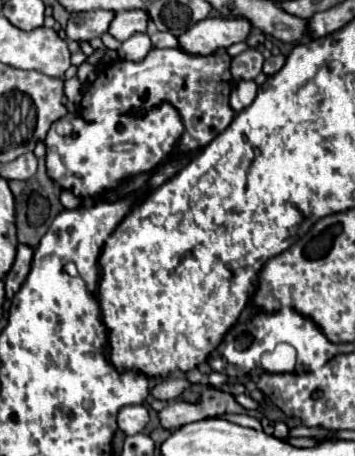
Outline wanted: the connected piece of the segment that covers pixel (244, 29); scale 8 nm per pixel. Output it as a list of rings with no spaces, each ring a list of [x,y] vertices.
[[[206,18],[196,22],[186,34],[178,38],[180,48],[188,54],[212,54],[214,50],[228,48],[244,42],[252,30],[246,18]]]

